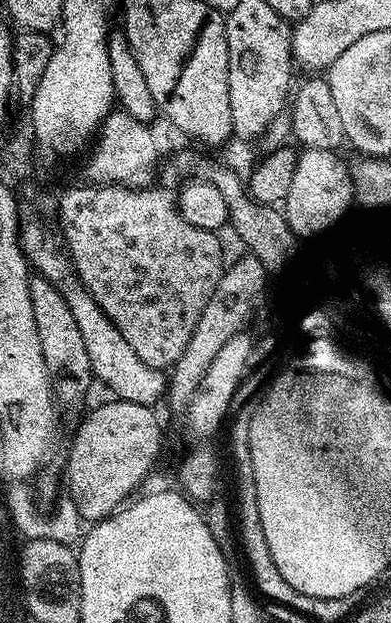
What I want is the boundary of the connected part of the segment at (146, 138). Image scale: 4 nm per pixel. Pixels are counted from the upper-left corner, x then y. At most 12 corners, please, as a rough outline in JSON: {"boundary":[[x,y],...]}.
{"boundary":[[121,111],[100,123],[87,180],[147,186],[156,145]]}

